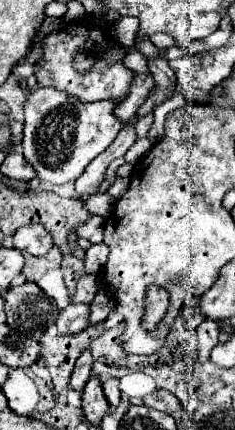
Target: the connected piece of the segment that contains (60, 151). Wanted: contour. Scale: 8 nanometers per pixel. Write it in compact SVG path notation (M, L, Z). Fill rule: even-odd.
M53 87L31 91L25 101L25 129L21 145L23 155L37 171L37 177L51 185L75 183L85 167L119 135L121 121L113 115L115 105L115 101L83 103Z

